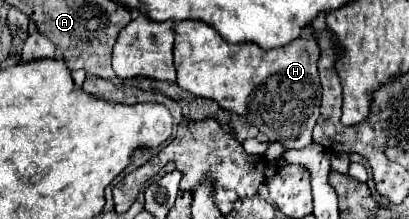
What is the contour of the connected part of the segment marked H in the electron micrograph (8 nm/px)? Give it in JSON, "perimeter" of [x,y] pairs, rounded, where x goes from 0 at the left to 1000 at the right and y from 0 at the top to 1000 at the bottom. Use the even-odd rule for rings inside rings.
{"perimeter":[[[452,91],[428,110],[428,311],[433,311],[433,384],[467,420],[472,438],[526,457],[545,502],[599,530],[609,566],[633,584],[663,648],[682,648],[697,676],[746,676],[760,658],[760,603],[785,511],[785,384],[775,347],[775,274],[780,210],[770,183],[726,174],[711,201],[672,228],[638,228],[628,201],[560,201],[550,192],[516,119]]]}

